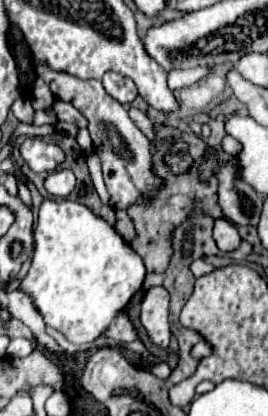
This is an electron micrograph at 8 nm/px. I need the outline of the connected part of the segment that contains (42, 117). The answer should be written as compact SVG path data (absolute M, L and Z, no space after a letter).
M53 106L51 108L47 108L47 110L35 110L35 114L33 114L33 122L31 122L33 126L41 126L41 124L57 124L57 114L55 114L55 110L53 110Z

